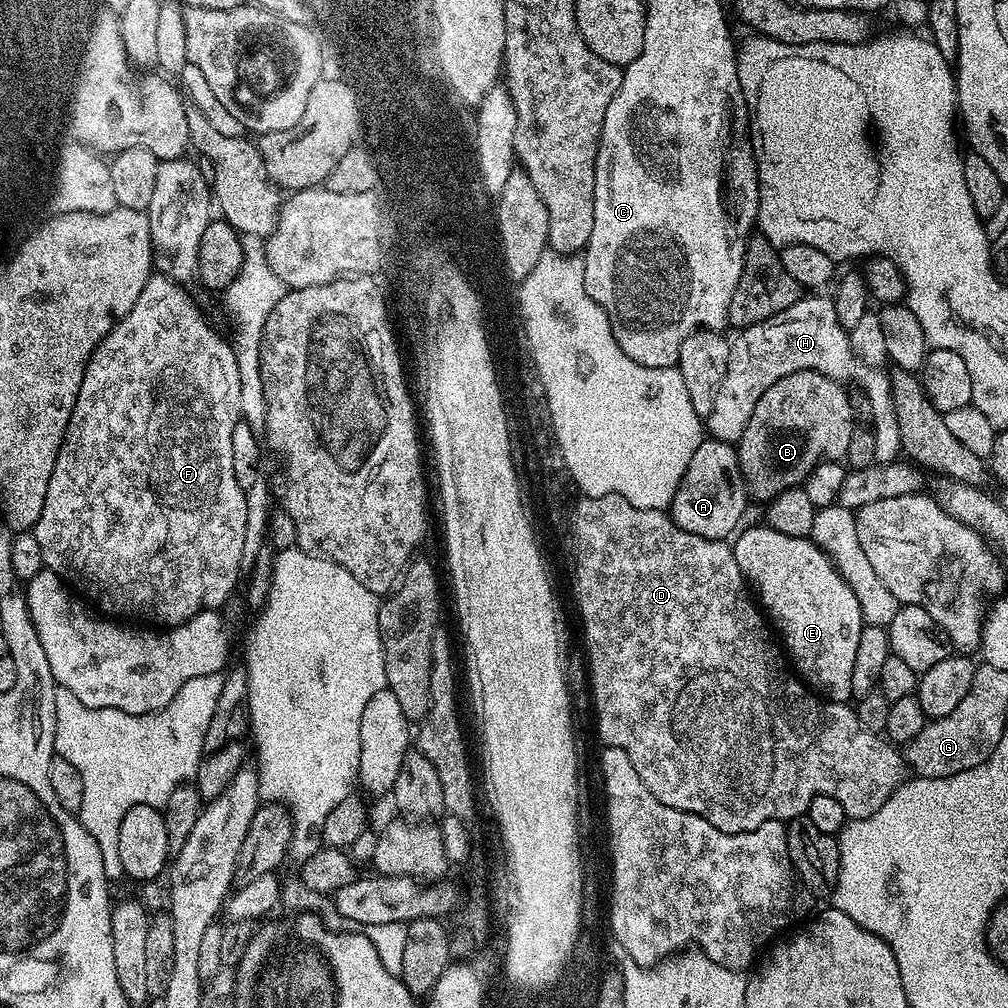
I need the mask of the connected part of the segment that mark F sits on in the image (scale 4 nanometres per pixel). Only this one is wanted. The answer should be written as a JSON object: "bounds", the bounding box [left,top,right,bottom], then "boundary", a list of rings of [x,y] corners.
{"bounds":[34,274,250,626],"boundary":[[[153,274],[146,286],[142,286],[142,294],[138,294],[138,302],[134,302],[130,314],[121,318],[92,351],[64,441],[54,462],[54,474],[50,474],[50,486],[46,486],[46,502],[42,502],[42,514],[34,527],[42,546],[44,567],[58,574],[89,605],[109,617],[147,622],[152,626],[184,624],[199,612],[223,609],[223,604],[231,598],[236,588],[236,582],[241,579],[239,563],[246,553],[244,543],[248,540],[250,513],[247,510],[246,489],[238,486],[238,478],[234,478],[234,457],[230,443],[234,426],[242,420],[242,382],[238,378],[236,350],[208,325],[199,306],[188,297],[188,290],[185,285],[176,283],[168,276]]]}

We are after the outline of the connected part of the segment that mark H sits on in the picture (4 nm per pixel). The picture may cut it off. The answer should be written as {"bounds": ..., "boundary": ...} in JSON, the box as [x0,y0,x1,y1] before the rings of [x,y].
{"bounds":[706,294,902,464],"boundary":[[[804,294],[794,306],[766,318],[749,328],[739,329],[730,343],[730,362],[726,362],[726,374],[716,391],[714,406],[706,417],[706,432],[711,439],[724,440],[735,445],[742,438],[742,430],[746,430],[746,422],[750,422],[750,414],[754,414],[754,406],[758,406],[758,398],[778,382],[778,378],[786,378],[786,374],[794,374],[798,370],[815,370],[826,374],[826,378],[847,382],[853,389],[864,391],[873,403],[874,418],[871,427],[874,429],[876,443],[876,464],[897,463],[902,452],[902,434],[898,434],[898,414],[894,414],[894,394],[892,393],[892,377],[883,367],[871,368],[866,362],[854,354],[849,331],[839,324],[835,314],[835,302],[832,298],[820,296],[824,294]]]}

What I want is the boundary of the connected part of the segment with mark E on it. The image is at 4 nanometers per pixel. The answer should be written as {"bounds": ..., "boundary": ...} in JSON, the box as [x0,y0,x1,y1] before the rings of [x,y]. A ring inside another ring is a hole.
{"bounds":[732,526,866,704],"boundary":[[[767,526],[746,528],[735,537],[732,553],[745,581],[758,597],[759,607],[766,613],[771,627],[778,636],[780,631],[783,651],[795,675],[823,699],[833,700],[835,704],[848,704],[853,699],[852,679],[854,657],[858,655],[858,638],[862,638],[862,630],[866,627],[864,611],[858,598],[854,598],[854,590],[850,590],[840,571],[832,565],[831,558],[809,537],[790,538],[790,534],[778,534],[778,530]]]}

